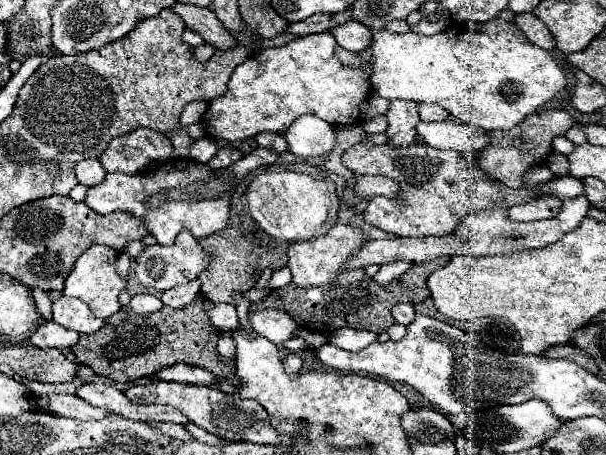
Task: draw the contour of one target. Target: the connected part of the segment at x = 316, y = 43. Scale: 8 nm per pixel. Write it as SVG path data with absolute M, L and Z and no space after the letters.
M330 33L298 37L284 47L262 50L258 57L248 58L235 68L227 86L224 95L208 103L206 113L206 123L212 129L208 135L226 141L244 141L266 131L284 133L302 113L314 113L330 125L356 123L360 101L370 93L364 73L344 67L334 57L334 37Z

